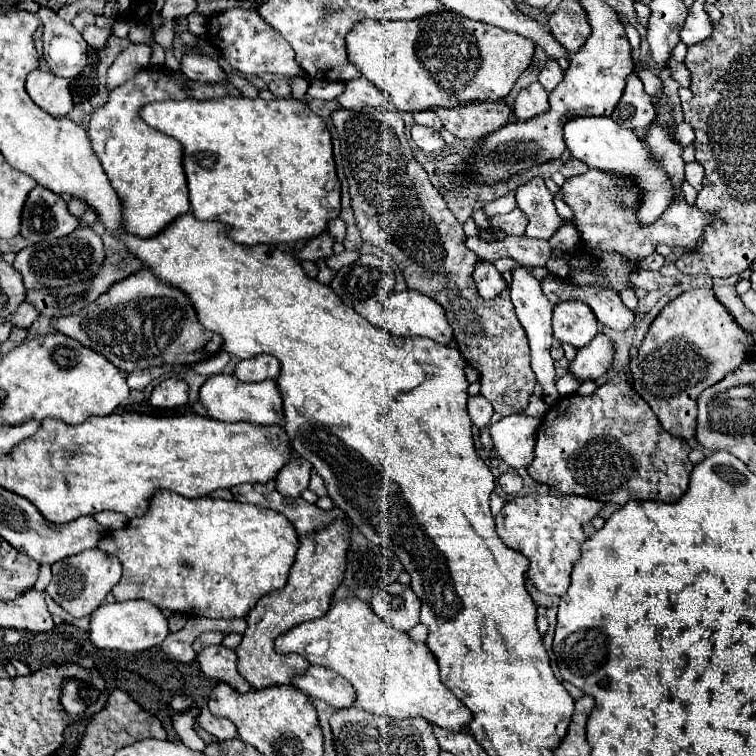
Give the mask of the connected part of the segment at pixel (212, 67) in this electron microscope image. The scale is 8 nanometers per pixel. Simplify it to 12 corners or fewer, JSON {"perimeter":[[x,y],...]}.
{"perimeter":[[185,55],[181,71],[199,83],[229,83],[209,55]]}

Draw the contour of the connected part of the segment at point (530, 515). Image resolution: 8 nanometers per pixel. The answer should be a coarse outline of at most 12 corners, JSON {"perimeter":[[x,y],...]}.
{"perimeter":[[575,495],[507,501],[501,541],[527,577],[561,597],[605,503]]}

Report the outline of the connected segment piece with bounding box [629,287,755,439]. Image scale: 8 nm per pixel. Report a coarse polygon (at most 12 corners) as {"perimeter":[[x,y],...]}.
{"perimeter":[[711,287],[659,313],[629,369],[665,431],[693,439],[697,397],[753,335]]}

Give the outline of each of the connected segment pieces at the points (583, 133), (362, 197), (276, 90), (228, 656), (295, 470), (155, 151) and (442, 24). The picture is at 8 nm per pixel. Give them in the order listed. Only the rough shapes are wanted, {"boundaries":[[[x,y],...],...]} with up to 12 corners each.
{"boundaries":[[[611,117],[565,123],[567,149],[595,169],[629,175],[653,223],[673,197],[667,175]],[[337,109],[361,237],[445,309],[493,421],[535,389],[401,113]],[[273,79],[269,91],[277,97],[289,97],[287,79]],[[223,645],[205,647],[199,659],[207,677],[247,693],[237,675],[235,651]],[[293,459],[275,483],[283,497],[297,499],[309,483],[311,463]],[[143,69],[91,115],[89,137],[153,237],[189,211],[181,143],[139,109],[189,99],[189,79]],[[453,11],[361,19],[347,55],[399,111],[499,101],[535,43]]]}

